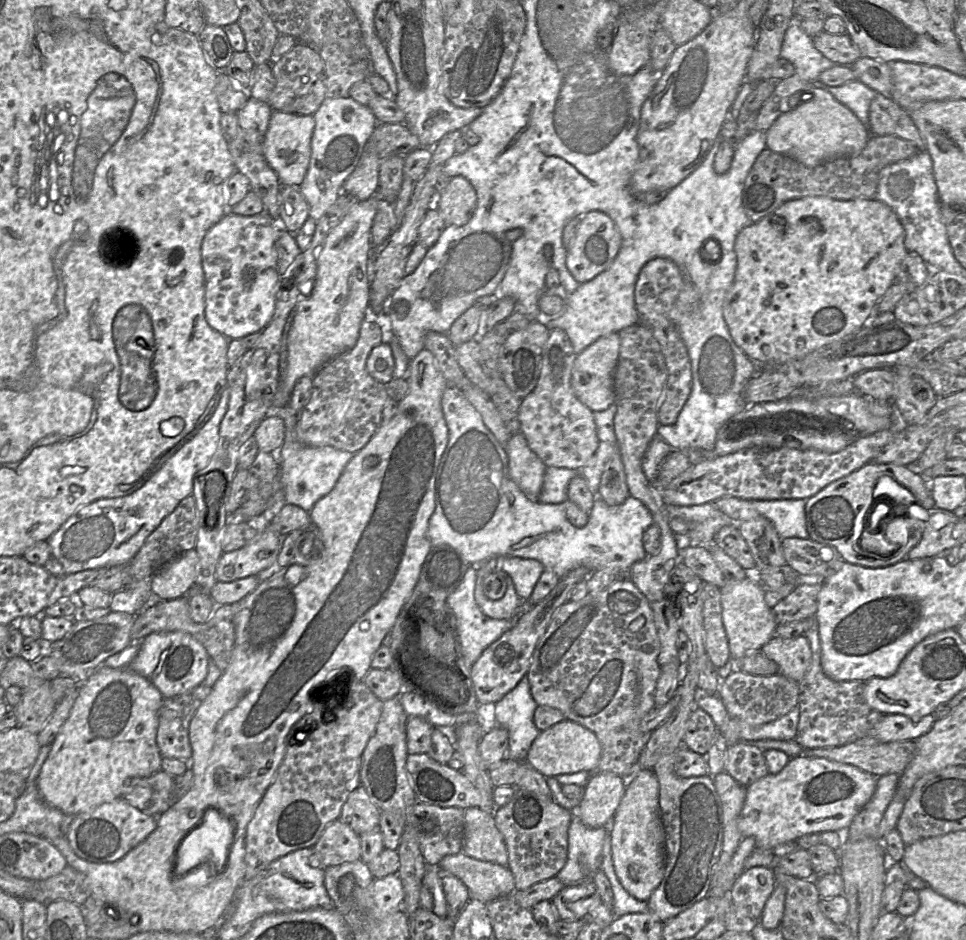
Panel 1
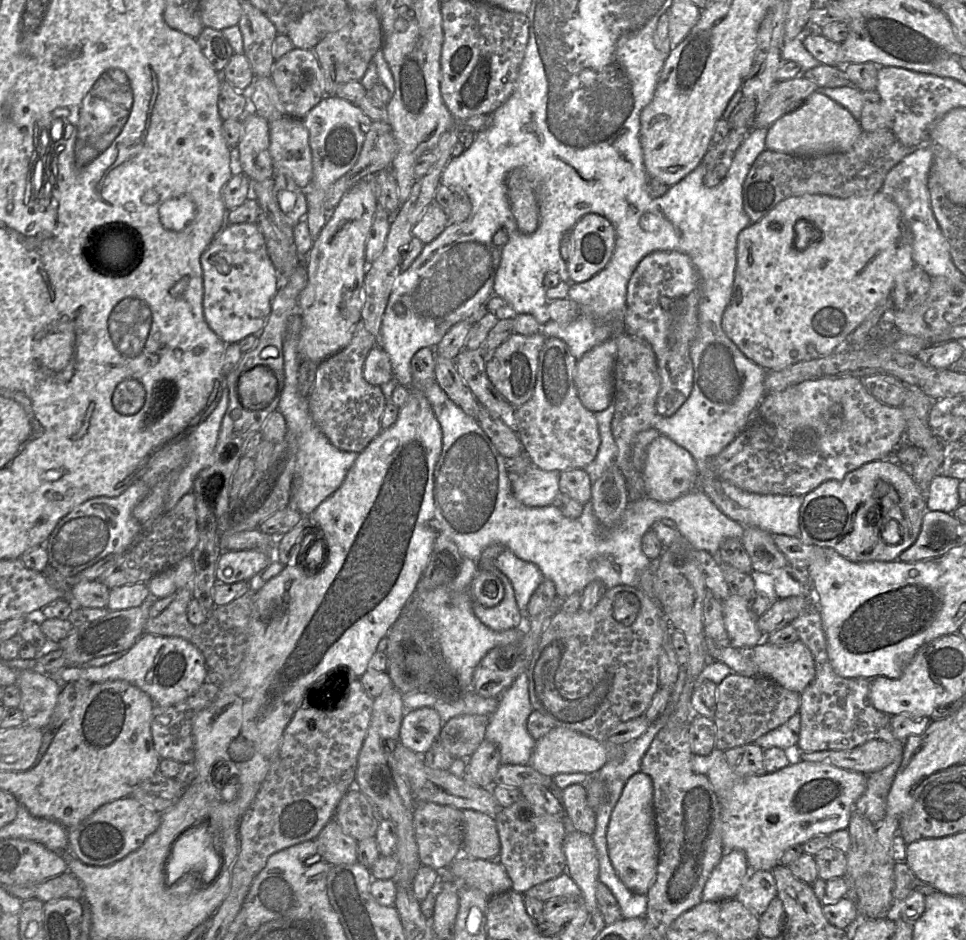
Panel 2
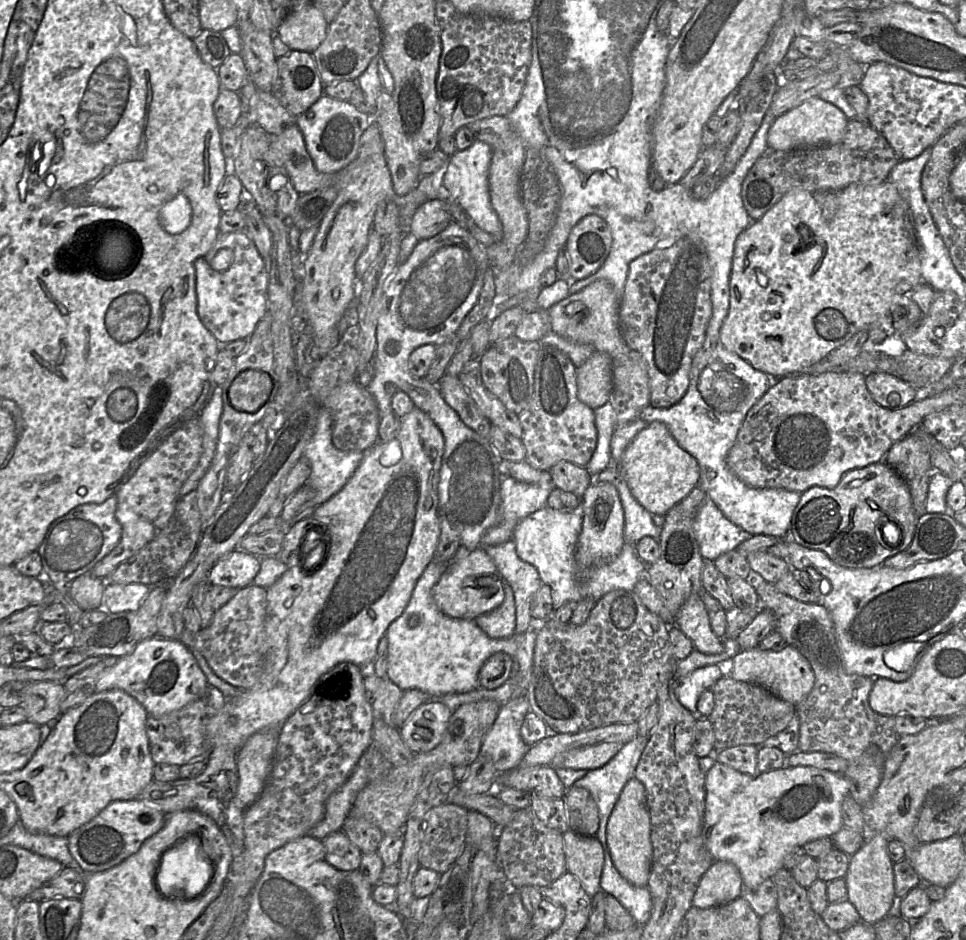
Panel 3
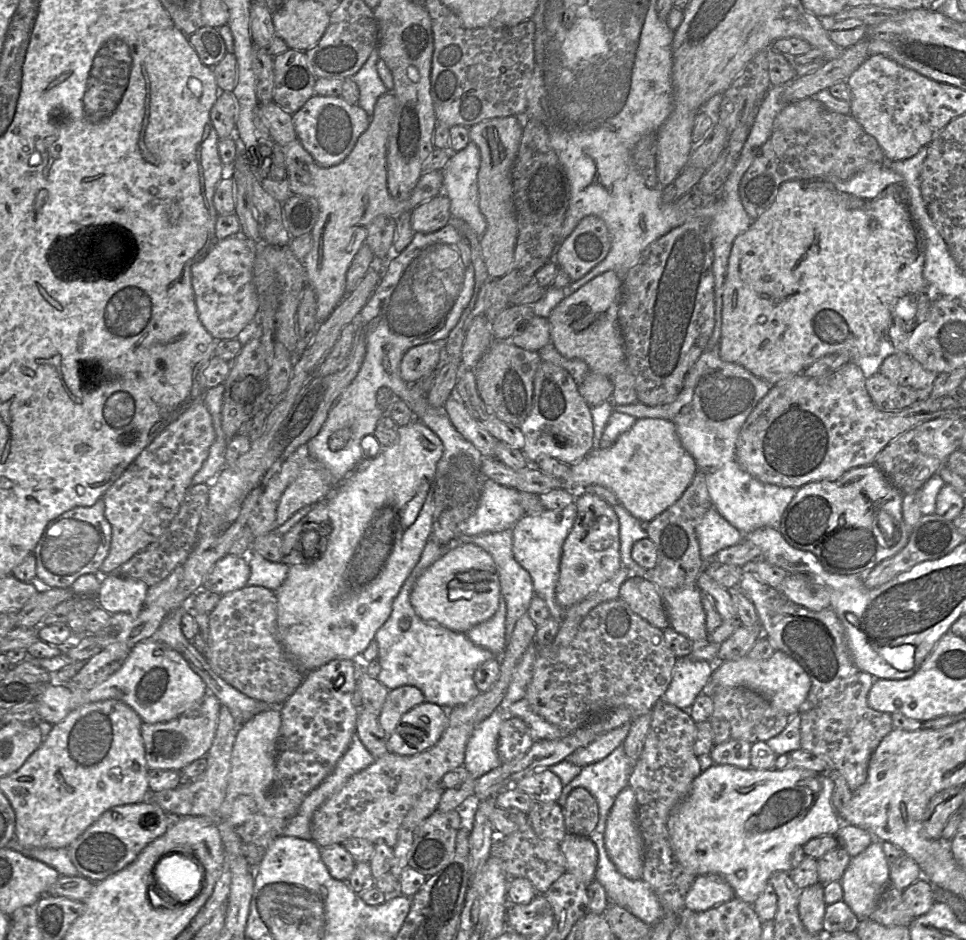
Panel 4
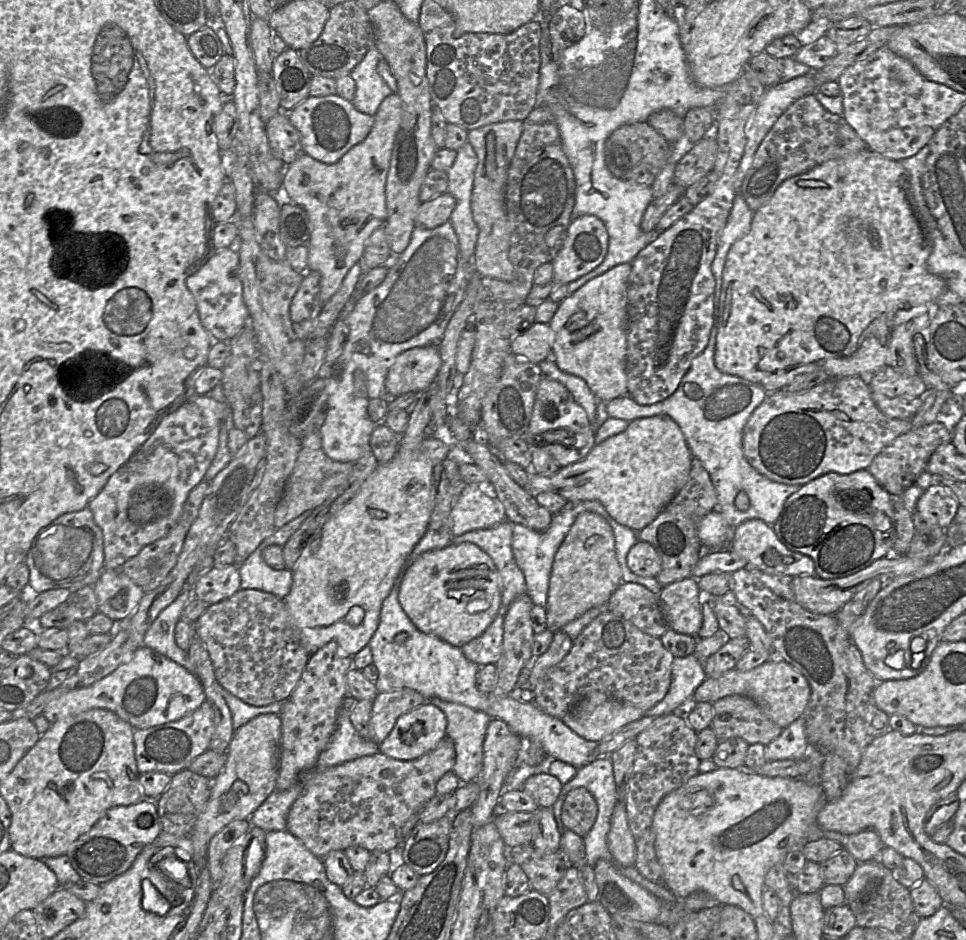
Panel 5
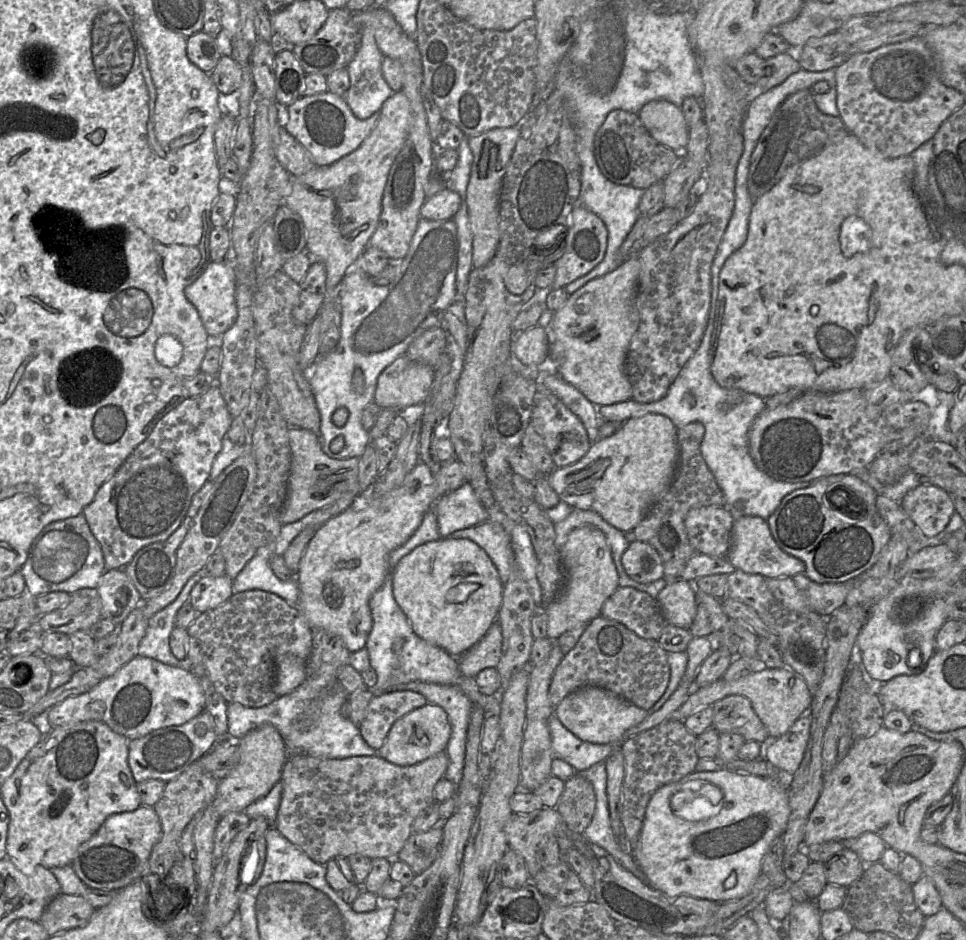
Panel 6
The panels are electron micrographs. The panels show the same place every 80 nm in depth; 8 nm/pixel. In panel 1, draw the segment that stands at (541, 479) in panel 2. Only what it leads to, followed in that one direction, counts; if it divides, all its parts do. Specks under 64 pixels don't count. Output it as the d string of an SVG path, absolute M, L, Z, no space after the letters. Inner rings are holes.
M547 467L538 502L558 504L568 500L568 484L579 474L578 469Z

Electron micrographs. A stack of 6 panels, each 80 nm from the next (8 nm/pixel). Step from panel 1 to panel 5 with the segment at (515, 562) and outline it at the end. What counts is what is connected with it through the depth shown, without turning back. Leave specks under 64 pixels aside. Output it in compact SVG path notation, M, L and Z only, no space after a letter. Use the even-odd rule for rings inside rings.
M505 520L493 527L453 535L454 544L472 542L485 551L498 571L503 608L507 608L520 594L527 592L525 577L512 551L514 523Z

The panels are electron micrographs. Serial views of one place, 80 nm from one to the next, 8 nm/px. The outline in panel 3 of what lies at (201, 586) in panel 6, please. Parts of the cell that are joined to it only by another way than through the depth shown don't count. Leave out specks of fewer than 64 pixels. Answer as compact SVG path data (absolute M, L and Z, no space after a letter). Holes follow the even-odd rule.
M235 548L213 566L208 579L212 585L240 589L253 583L259 569L260 557Z

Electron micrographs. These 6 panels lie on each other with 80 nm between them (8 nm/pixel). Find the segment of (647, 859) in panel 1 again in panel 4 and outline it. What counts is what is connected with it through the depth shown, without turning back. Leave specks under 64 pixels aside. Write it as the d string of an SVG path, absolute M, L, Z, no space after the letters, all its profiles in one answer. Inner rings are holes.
M629 785L617 796L608 815L605 848L621 874L632 880L642 879L644 848L637 824L636 797Z

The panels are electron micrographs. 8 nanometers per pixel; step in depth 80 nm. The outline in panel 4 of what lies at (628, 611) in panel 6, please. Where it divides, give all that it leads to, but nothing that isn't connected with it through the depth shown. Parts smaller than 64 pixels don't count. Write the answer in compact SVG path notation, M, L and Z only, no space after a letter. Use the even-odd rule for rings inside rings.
M637 576L629 577L619 589L619 598L652 626L660 630L670 627L660 591L652 582Z

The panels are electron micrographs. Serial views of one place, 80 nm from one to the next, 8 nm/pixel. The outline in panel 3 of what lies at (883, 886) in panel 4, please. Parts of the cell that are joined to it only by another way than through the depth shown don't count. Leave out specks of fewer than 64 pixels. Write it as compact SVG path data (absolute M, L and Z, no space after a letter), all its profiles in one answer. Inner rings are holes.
M881 833L870 835L865 844L850 857L847 873L844 877L847 887L847 900L850 901L861 921L867 924L875 924L892 914L897 906L894 885L894 863L888 854L889 838Z

